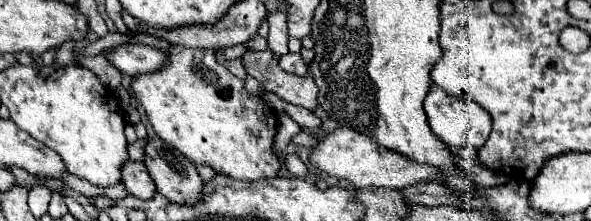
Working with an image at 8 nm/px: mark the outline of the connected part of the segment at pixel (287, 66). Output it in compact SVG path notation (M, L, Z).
M288 53L288 55L280 57L280 67L284 71L294 73L294 75L306 75L308 73L308 67L306 67L304 59L300 57L300 53Z

